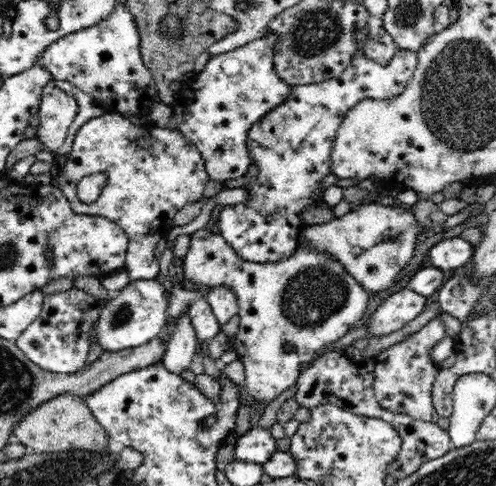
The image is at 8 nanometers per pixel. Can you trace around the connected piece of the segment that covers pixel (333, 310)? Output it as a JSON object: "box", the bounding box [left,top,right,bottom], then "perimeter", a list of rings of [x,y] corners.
{"box":[181,229,372,404],"perimeter":[[[200,229],[192,233],[190,238],[190,247],[181,265],[183,278],[187,282],[205,284],[210,288],[229,285],[236,292],[241,324],[240,331],[232,340],[232,350],[244,365],[246,390],[257,403],[268,404],[284,390],[294,386],[304,366],[312,363],[327,344],[346,336],[368,310],[372,293],[364,290],[334,257],[308,247],[304,235],[297,240],[297,249],[287,259],[266,264],[240,258],[222,235],[212,230]]]}

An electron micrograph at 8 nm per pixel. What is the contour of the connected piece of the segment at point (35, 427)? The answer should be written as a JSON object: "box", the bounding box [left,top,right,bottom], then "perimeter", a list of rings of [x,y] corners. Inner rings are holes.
{"box":[14,394,110,453],"perimeter":[[[61,394],[42,403],[29,412],[14,428],[14,436],[36,453],[57,453],[67,450],[90,451],[96,453],[110,452],[108,439],[110,436],[96,421],[84,397],[73,394]]]}

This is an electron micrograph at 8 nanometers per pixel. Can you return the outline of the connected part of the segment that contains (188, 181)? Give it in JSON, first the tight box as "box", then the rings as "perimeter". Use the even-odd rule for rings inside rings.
{"box":[58,112,209,280],"perimeter":[[[105,112],[98,118],[88,120],[74,136],[72,151],[67,162],[61,160],[58,186],[70,201],[76,214],[99,216],[116,223],[126,233],[129,243],[125,256],[124,269],[130,280],[148,280],[156,278],[159,265],[154,250],[156,244],[168,236],[174,228],[174,214],[183,206],[204,198],[202,191],[209,180],[201,152],[177,129],[164,129],[155,125],[136,125],[126,116],[117,112]],[[107,172],[107,183],[99,197],[92,203],[84,203],[76,195],[76,185],[84,176]]]}

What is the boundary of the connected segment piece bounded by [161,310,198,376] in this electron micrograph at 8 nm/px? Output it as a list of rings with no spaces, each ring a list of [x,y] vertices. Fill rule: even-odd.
[[[188,310],[178,318],[173,335],[166,342],[166,354],[161,364],[166,370],[181,376],[182,372],[191,370],[192,358],[196,351],[196,331],[192,327]]]

